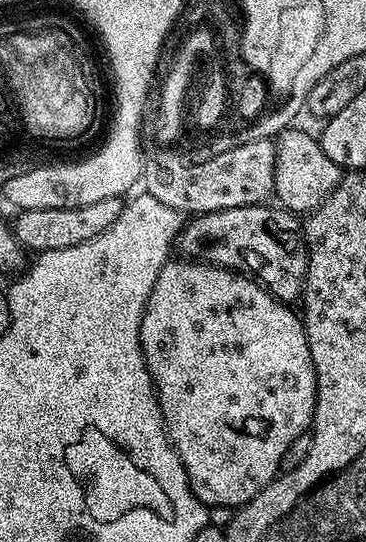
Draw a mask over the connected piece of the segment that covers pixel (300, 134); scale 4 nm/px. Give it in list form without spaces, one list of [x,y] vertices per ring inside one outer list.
[[[293,125],[275,136],[276,168],[274,169],[275,198],[283,210],[293,213],[311,213],[328,200],[328,194],[340,183],[342,169],[322,149],[319,138],[308,131],[299,131]]]

